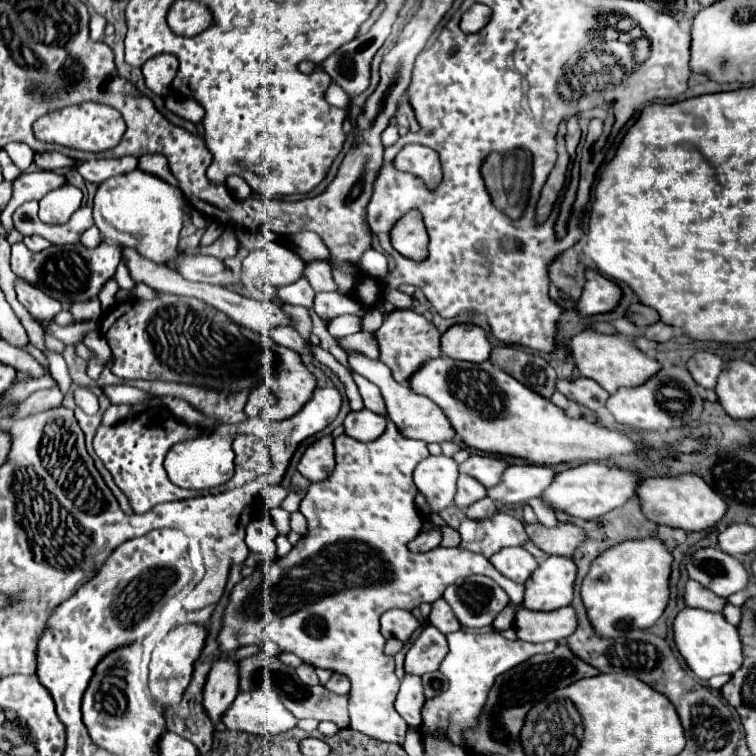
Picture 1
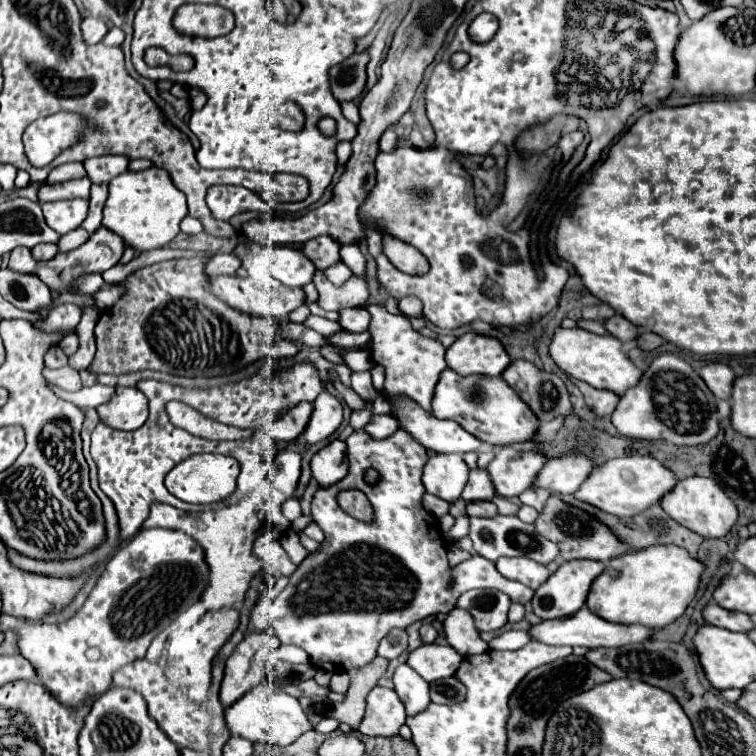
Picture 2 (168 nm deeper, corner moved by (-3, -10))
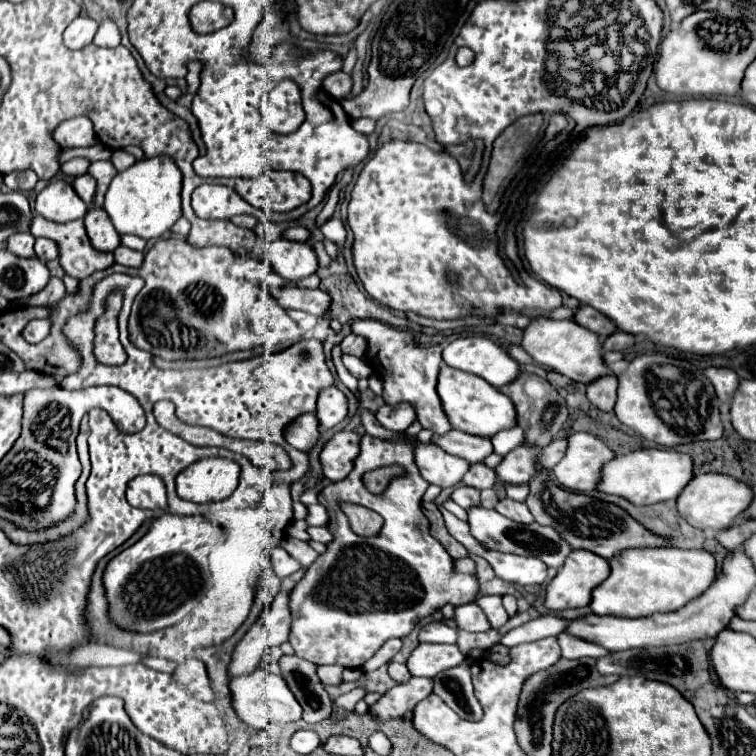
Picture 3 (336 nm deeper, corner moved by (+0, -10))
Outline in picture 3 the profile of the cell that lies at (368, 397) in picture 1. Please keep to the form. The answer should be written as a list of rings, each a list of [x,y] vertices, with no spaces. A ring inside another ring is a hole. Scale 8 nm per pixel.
[[[343,353],[343,355],[341,355],[341,361],[343,361],[343,365],[347,367],[347,371],[349,371],[353,377],[357,377],[357,379],[363,379],[363,377],[369,377],[369,375],[371,375],[371,367],[369,367],[363,359],[359,359],[359,357],[353,357],[353,355]]]

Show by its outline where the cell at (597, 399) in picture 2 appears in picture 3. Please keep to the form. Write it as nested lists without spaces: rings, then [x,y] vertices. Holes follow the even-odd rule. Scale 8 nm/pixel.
[[[605,375],[587,385],[587,399],[601,411],[611,411],[617,401],[617,377]]]

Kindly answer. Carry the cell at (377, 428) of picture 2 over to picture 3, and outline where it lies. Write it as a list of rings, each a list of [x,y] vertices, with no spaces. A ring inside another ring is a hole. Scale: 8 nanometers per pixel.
[[[399,403],[395,407],[383,405],[377,411],[377,421],[389,431],[405,431],[415,419],[417,419],[417,413],[411,403]]]

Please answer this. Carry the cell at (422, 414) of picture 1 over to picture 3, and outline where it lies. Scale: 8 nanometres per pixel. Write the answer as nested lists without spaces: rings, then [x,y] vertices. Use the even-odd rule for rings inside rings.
[[[449,431],[449,435],[435,435],[433,443],[437,443],[439,447],[445,447],[445,451],[469,463],[483,461],[487,455],[493,453],[493,445],[487,437],[469,435],[463,431]]]

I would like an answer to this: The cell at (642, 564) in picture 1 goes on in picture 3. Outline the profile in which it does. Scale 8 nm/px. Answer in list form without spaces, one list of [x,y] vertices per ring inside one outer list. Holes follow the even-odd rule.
[[[645,547],[645,549],[625,549],[617,553],[611,561],[611,575],[593,591],[591,609],[595,615],[615,615],[615,617],[649,617],[653,613],[669,613],[681,609],[689,599],[701,595],[715,579],[715,557],[705,549],[679,549],[679,547]]]

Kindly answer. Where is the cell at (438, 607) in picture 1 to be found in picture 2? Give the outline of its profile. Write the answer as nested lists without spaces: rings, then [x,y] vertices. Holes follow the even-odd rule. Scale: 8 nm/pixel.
[[[452,609],[442,623],[446,641],[460,653],[460,655],[476,655],[488,645],[480,639],[480,633],[476,631],[472,617],[464,609]]]

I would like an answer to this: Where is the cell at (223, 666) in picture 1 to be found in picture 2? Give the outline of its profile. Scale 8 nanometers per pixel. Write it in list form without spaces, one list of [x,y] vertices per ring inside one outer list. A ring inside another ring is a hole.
[[[274,631],[246,637],[226,661],[224,679],[220,687],[220,701],[224,707],[234,705],[244,693],[264,681],[264,665],[278,643]]]

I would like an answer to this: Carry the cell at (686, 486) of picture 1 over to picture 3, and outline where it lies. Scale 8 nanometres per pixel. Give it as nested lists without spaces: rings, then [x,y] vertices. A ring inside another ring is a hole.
[[[705,473],[693,477],[691,483],[681,491],[677,499],[677,511],[685,521],[689,521],[697,529],[721,531],[727,529],[733,523],[733,519],[751,505],[751,501],[753,501],[753,491],[747,483],[725,473]]]

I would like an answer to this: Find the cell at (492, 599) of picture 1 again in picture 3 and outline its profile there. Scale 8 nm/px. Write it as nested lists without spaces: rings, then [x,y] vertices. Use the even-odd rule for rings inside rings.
[[[487,595],[487,597],[481,597],[477,601],[477,605],[485,611],[485,615],[487,615],[487,619],[489,619],[489,623],[491,623],[493,629],[499,629],[499,627],[503,627],[507,623],[509,615],[507,615],[505,607],[501,605],[501,597]]]

